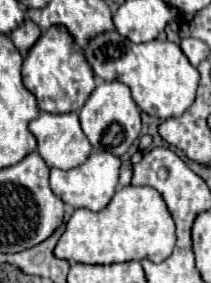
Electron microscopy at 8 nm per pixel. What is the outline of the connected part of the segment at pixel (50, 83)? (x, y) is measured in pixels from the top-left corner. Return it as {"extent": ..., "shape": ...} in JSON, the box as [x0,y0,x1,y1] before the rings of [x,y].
{"extent":[23,26,97,114],"shape":[[[53,26],[53,30],[43,32],[37,44],[29,50],[27,58],[23,60],[23,84],[35,94],[39,110],[59,114],[79,112],[97,86],[91,66],[85,62],[83,54],[73,52],[73,38],[69,38],[61,26]]]}

